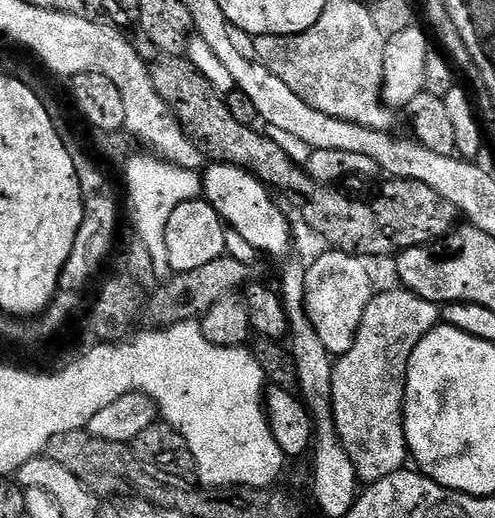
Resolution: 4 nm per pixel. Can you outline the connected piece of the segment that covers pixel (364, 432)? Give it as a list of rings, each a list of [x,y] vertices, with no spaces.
[[[407,289],[399,290],[384,291],[381,295],[380,292],[373,294],[370,305],[366,307],[366,313],[362,313],[362,325],[358,325],[358,333],[354,337],[354,345],[350,345],[348,352],[335,360],[332,369],[332,416],[336,422],[336,432],[340,434],[340,445],[347,462],[349,459],[356,466],[356,475],[361,479],[361,484],[364,485],[377,483],[378,481],[382,481],[382,477],[390,477],[390,473],[405,470],[407,463],[404,462],[409,462],[408,442],[406,441],[406,433],[404,432],[404,394],[406,393],[406,385],[408,384],[410,357],[414,353],[418,341],[422,341],[422,337],[426,337],[426,333],[430,333],[432,328],[437,326],[442,319],[442,311],[437,304],[418,297],[413,291]]]

